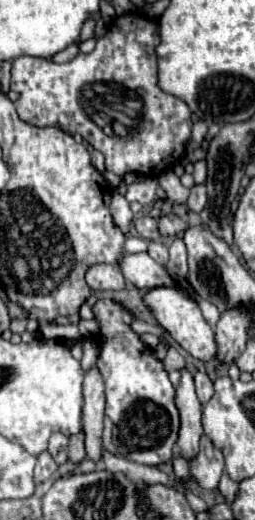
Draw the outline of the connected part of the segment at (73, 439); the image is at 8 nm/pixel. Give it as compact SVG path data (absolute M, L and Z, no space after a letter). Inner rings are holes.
M83 433L71 435L71 437L69 437L69 461L71 461L71 463L81 463L83 457L85 457Z

